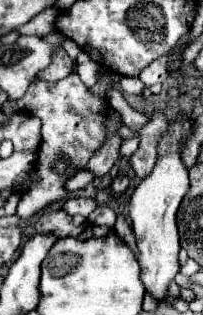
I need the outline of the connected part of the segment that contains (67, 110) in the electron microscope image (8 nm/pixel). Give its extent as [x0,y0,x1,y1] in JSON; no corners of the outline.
[18,72,108,218]

